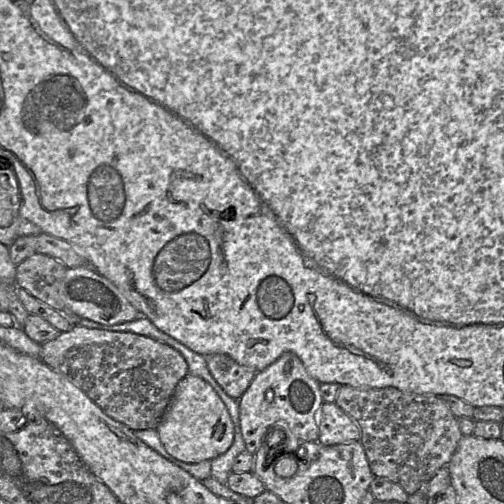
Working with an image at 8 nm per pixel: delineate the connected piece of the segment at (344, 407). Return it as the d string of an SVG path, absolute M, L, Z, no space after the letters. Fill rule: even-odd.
M343 385L334 403L360 427L360 442L374 477L398 484L408 495L422 491L436 472L447 466L463 436L457 418L438 396L406 393L393 387Z

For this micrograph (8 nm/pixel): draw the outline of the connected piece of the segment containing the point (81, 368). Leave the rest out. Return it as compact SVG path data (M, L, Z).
M75 325L54 340L41 344L40 359L50 368L67 376L112 419L131 430L156 429L178 383L189 373L184 357L169 345L131 332L89 329Z

